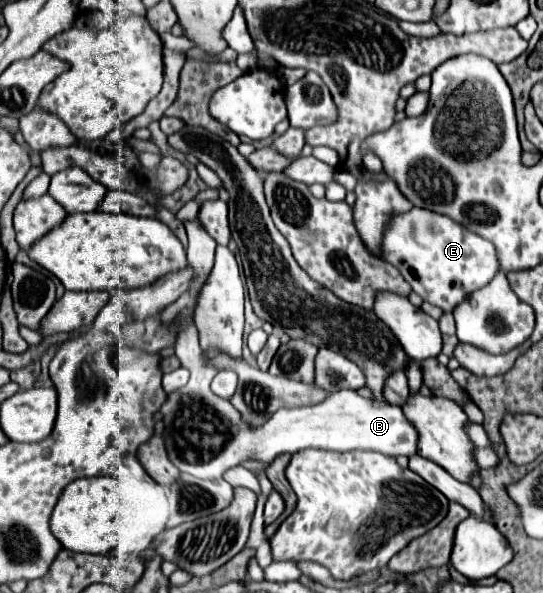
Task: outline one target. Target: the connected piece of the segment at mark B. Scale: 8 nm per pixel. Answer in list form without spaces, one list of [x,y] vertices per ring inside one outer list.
[[[192,322],[184,324],[178,342],[176,356],[182,366],[190,372],[190,380],[184,388],[168,394],[168,400],[160,408],[164,414],[164,442],[172,464],[190,476],[202,480],[214,480],[224,470],[238,466],[240,462],[254,458],[272,462],[278,454],[300,452],[304,448],[324,450],[372,450],[384,456],[414,456],[416,450],[416,428],[404,418],[402,408],[394,404],[372,402],[356,394],[356,390],[336,390],[324,398],[324,402],[302,408],[280,408],[264,426],[250,430],[238,410],[224,398],[218,398],[210,390],[214,378],[214,366],[204,358],[198,344],[198,330]]]

